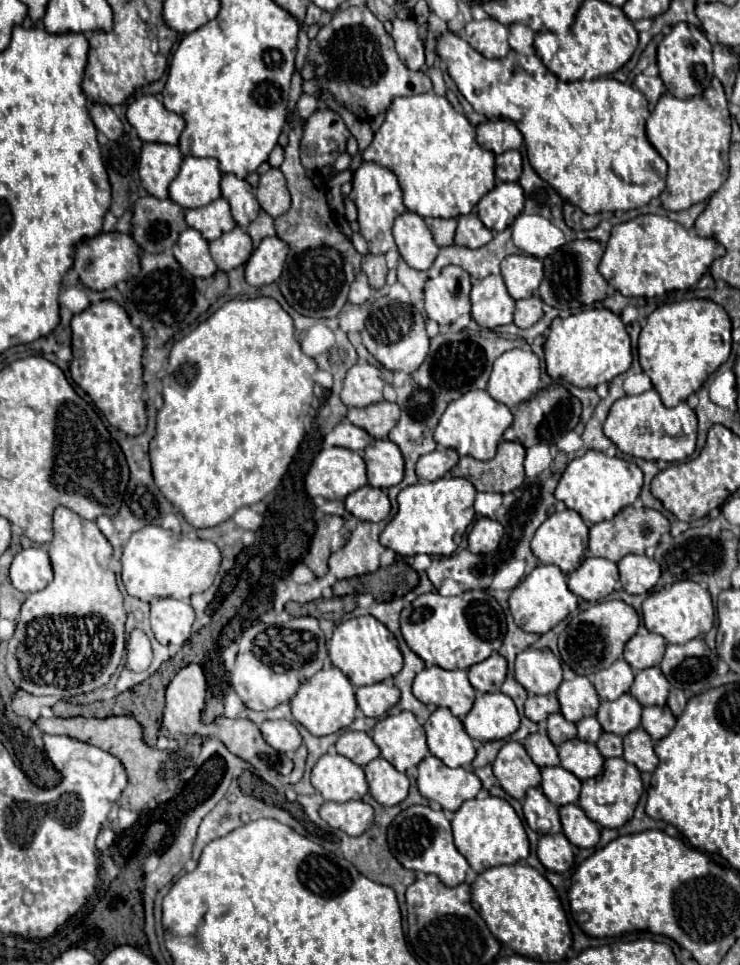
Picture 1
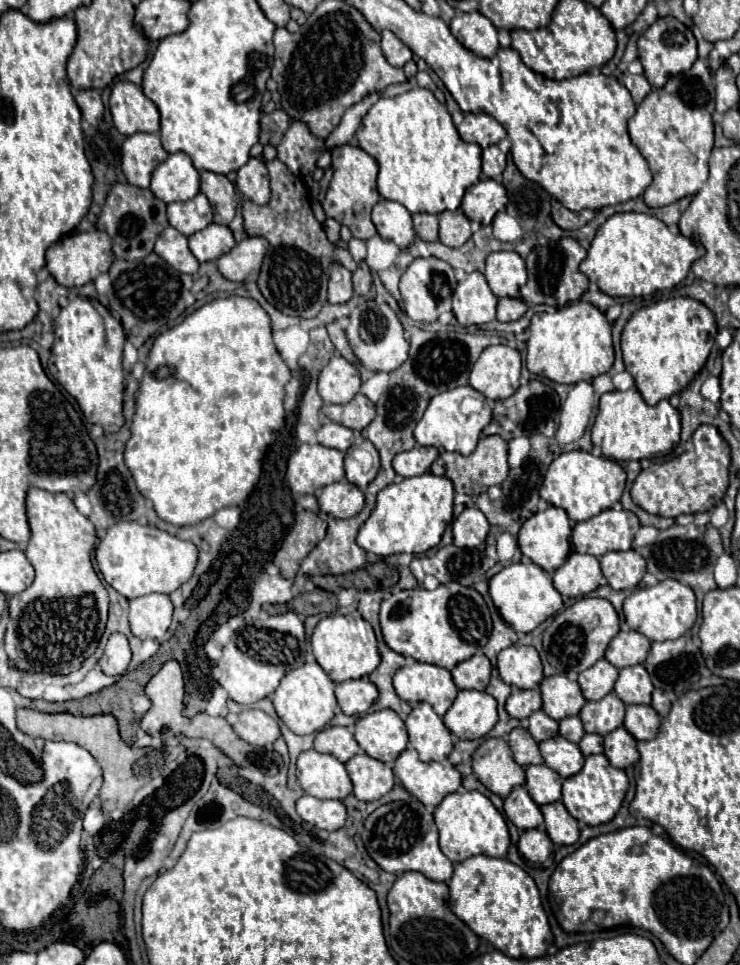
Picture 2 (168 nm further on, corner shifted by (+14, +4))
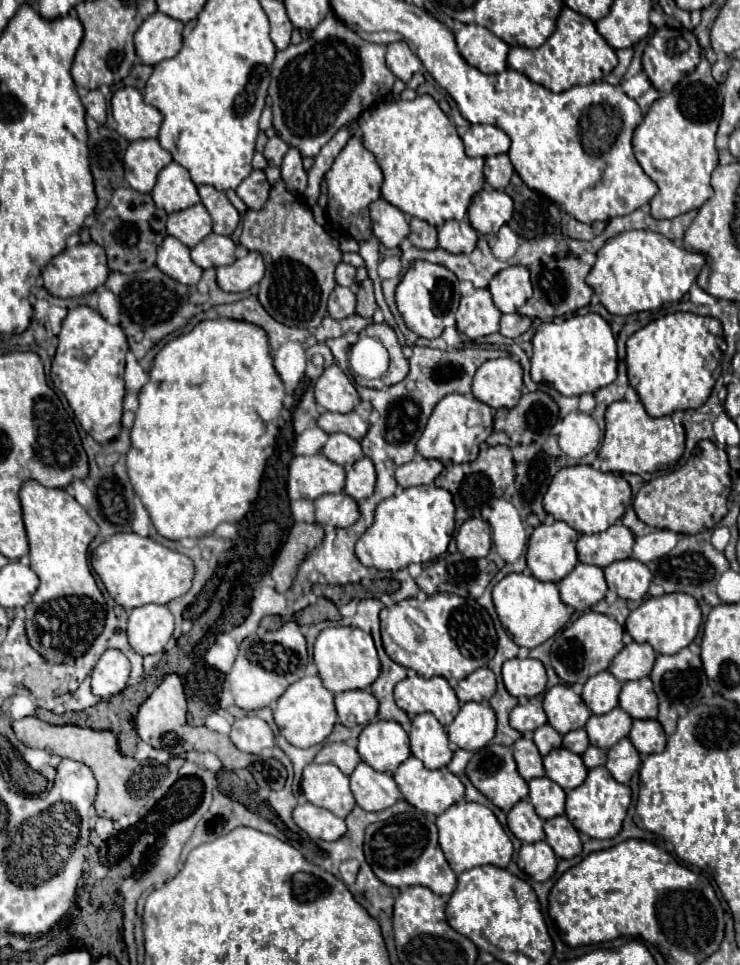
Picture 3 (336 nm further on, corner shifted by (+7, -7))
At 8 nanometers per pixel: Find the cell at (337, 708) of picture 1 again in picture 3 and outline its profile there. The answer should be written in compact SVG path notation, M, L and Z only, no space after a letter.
M304 676L302 680L288 686L288 690L278 698L274 708L274 722L280 734L296 748L310 748L322 744L338 722L334 708L334 694L324 688L320 676Z

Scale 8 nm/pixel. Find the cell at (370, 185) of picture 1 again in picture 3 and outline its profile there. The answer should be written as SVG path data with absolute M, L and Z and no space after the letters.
M352 136L348 144L342 148L342 152L336 156L332 168L326 172L326 184L328 184L328 220L334 226L334 230L350 234L358 242L368 240L372 236L372 222L368 214L370 202L380 198L380 186L382 186L382 170L374 160L374 154L368 152L360 140L360 136Z

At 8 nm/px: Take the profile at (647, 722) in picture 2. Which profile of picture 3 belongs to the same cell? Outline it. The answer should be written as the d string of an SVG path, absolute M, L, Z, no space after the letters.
M634 720L628 738L634 748L644 756L662 752L666 746L666 734L658 720Z

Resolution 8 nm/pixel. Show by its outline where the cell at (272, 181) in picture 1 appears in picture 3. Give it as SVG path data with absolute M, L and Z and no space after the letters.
M252 170L252 174L244 178L242 184L236 188L236 194L244 200L244 204L250 210L260 210L260 206L264 206L268 198L268 192L270 192L270 184L262 170Z

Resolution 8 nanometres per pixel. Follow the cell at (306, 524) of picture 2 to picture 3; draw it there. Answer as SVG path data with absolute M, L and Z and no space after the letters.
M304 522L292 526L270 572L272 580L276 582L276 592L286 592L292 586L296 568L300 566L308 550L314 550L322 540L324 540L324 528L316 522L314 524Z

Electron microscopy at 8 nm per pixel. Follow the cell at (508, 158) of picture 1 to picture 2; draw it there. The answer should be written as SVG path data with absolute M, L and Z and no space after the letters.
M491 145L483 151L483 175L489 179L501 179L501 173L505 169L505 153Z

